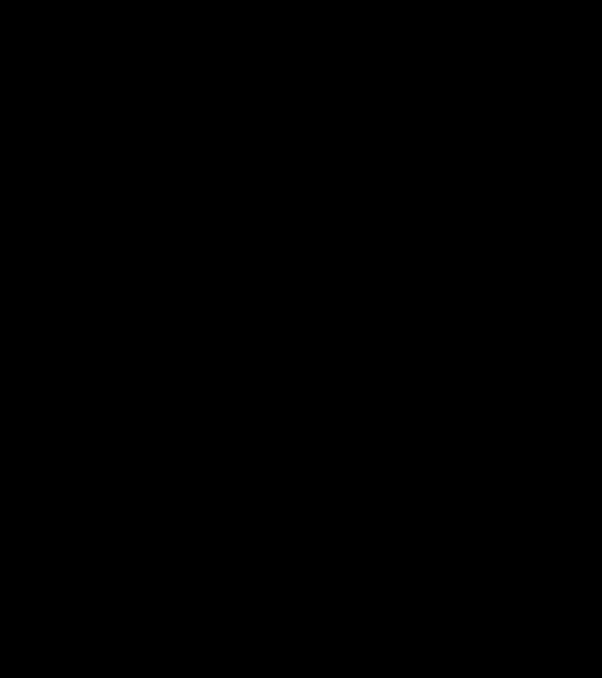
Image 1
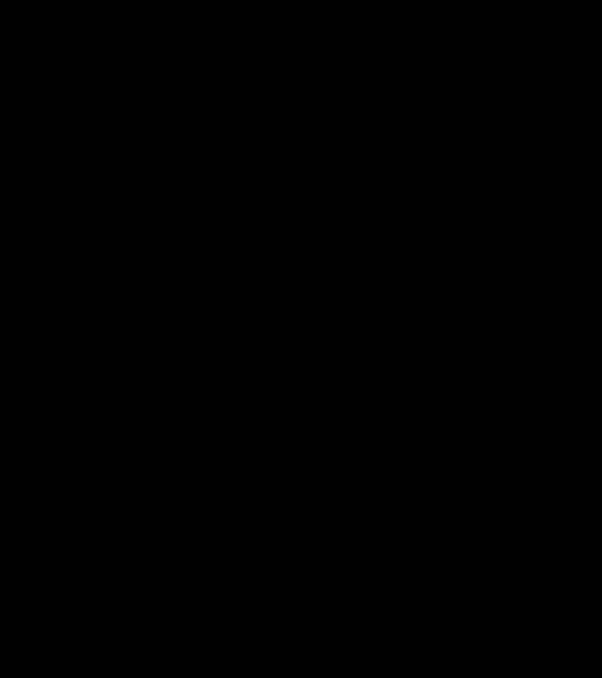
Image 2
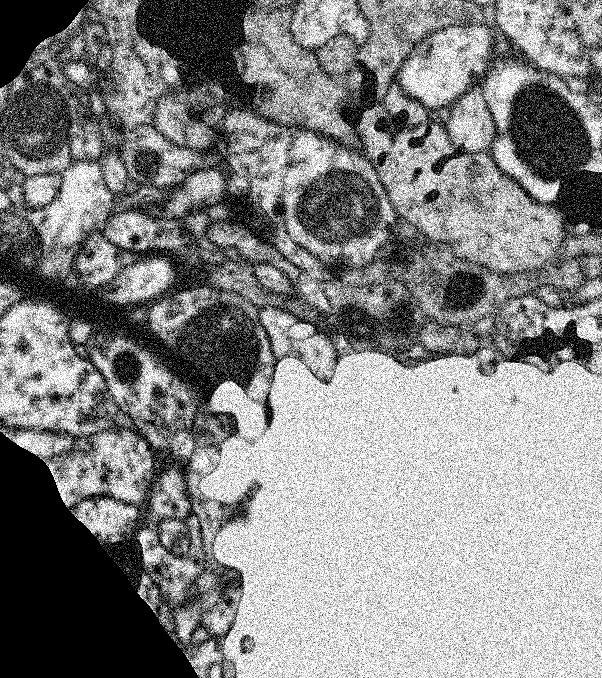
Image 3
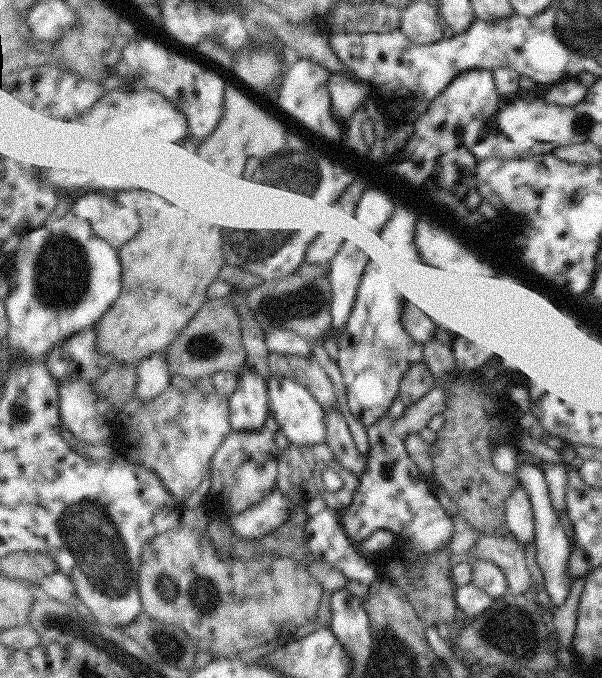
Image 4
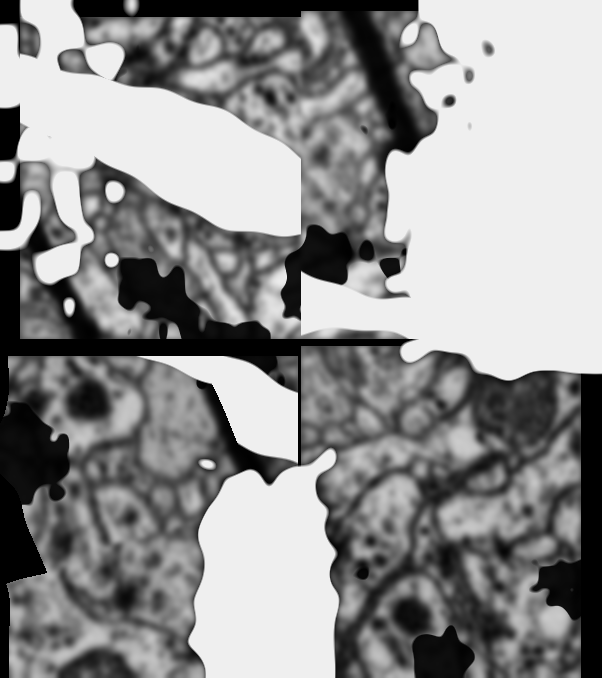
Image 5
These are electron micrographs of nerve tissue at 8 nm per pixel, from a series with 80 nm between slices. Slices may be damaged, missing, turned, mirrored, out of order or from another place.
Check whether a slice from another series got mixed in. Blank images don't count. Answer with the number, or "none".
none

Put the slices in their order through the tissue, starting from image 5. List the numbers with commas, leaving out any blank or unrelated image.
5, 4, 3

